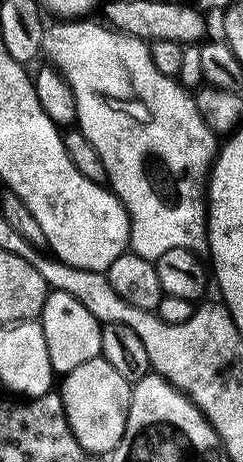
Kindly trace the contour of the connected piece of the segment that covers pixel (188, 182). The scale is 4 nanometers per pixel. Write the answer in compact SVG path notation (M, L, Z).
M50 23L43 34L42 53L49 55L48 63L71 86L77 107L76 127L103 158L108 187L129 213L129 248L151 261L168 248L208 253L207 185L219 140L203 122L196 99L174 77L155 70L146 41L126 36L104 23L53 23L57 24Z

